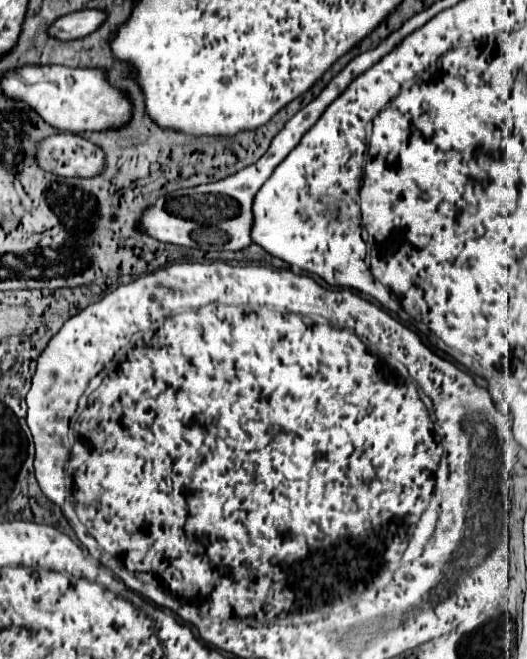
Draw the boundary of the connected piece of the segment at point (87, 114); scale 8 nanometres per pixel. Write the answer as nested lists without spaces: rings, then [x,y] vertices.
[[[21,65],[21,69],[5,71],[5,75],[1,77],[1,89],[7,99],[31,107],[59,131],[105,131],[125,125],[131,115],[129,101],[117,89],[107,85],[99,69],[69,69],[61,65]]]

